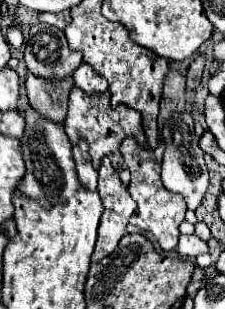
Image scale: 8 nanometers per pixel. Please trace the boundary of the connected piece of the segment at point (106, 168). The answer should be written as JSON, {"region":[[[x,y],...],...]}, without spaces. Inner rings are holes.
{"region":[[[103,158],[99,166],[99,196],[105,212],[101,216],[99,236],[91,262],[101,262],[101,258],[109,256],[117,248],[119,240],[125,234],[129,216],[135,212],[135,202],[129,190],[121,184],[109,158]]]}

